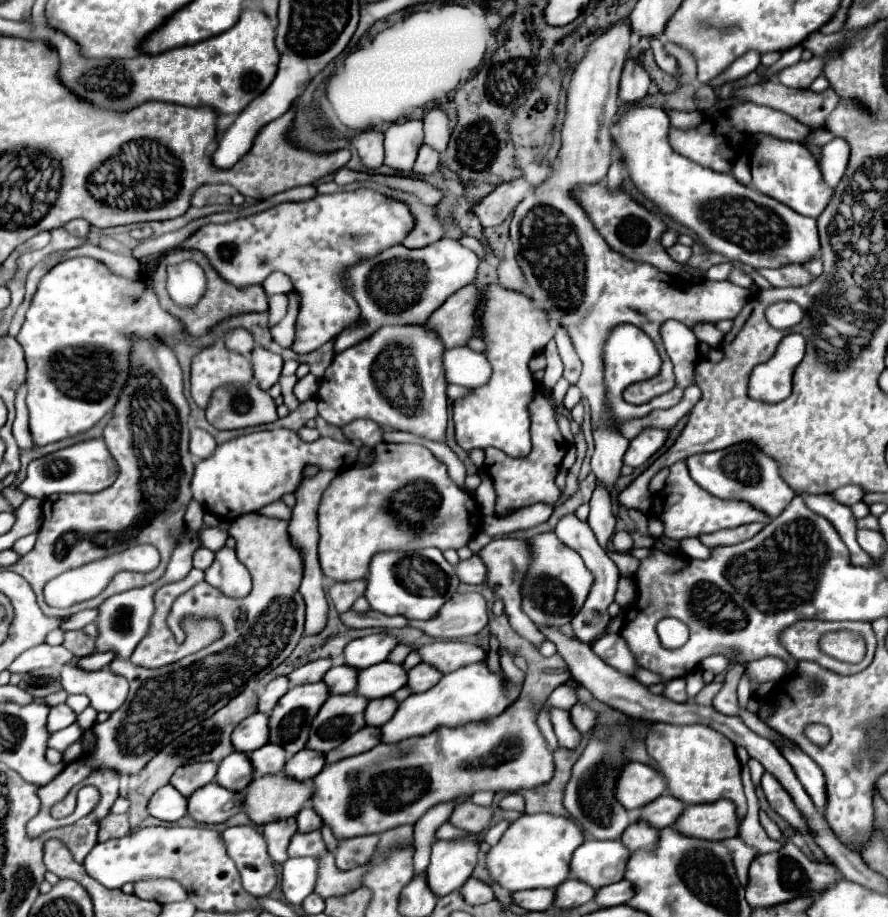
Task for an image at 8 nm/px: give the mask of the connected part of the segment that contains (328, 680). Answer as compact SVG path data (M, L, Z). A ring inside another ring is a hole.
M332 666L322 682L328 686L330 694L350 694L356 688L356 672L354 668L346 668L346 666Z

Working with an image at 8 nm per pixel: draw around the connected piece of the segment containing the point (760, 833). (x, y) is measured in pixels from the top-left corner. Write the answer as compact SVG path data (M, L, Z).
M742 766L742 782L744 782L746 798L748 798L748 814L746 814L746 818L740 822L738 838L746 840L752 848L756 848L758 854L780 850L780 848L782 848L782 840L778 840L778 842L770 840L768 834L764 832L764 828L762 828L760 822L758 822L758 810L760 810L760 808L758 808L758 798L756 798L752 780L750 780L750 770L748 770L746 766Z

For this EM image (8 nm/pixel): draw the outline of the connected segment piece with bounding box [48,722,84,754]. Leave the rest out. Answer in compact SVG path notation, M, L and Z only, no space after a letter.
M74 722L74 724L70 724L68 728L54 732L54 734L50 736L48 744L50 744L50 748L56 748L58 752L62 752L62 754L64 754L64 752L66 752L66 748L68 748L70 744L74 744L76 740L80 740L82 732L84 732L84 730L78 726L78 722Z

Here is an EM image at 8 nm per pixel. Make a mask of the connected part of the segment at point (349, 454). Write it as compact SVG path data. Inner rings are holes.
M292 430L252 432L220 444L210 458L196 464L192 494L204 510L232 522L240 514L256 512L258 508L280 500L284 494L294 492L302 480L302 468L306 464L316 464L322 470L346 470L356 458L358 448L352 442L318 438L312 444L304 444Z

